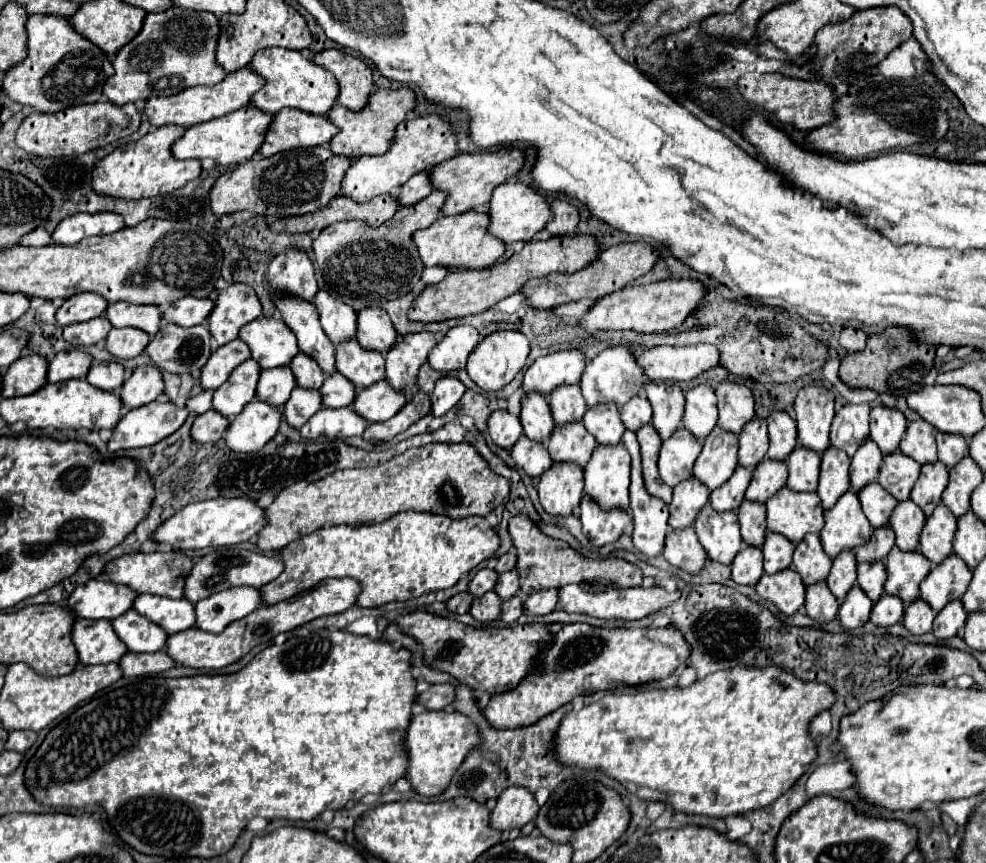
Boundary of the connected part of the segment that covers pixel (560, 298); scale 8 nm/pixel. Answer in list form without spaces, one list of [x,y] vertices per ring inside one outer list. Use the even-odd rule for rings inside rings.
[[[627,242],[627,244],[617,244],[611,246],[607,250],[603,250],[599,254],[599,260],[595,260],[593,264],[589,264],[587,268],[575,272],[575,274],[563,274],[563,272],[555,272],[555,274],[547,274],[543,278],[535,278],[529,280],[523,286],[523,294],[527,296],[527,300],[535,306],[535,308],[553,308],[565,302],[575,302],[581,298],[603,298],[611,292],[621,290],[623,286],[627,286],[629,282],[633,282],[635,278],[647,274],[655,262],[659,260],[659,252],[647,244],[647,242]]]

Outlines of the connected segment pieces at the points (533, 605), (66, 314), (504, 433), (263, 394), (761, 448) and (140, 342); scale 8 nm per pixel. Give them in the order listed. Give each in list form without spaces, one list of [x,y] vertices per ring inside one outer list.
[[[541,590],[531,594],[525,600],[525,610],[533,612],[533,614],[549,614],[557,608],[557,600],[559,598],[559,590]]]
[[[75,294],[57,310],[57,322],[69,326],[75,322],[87,322],[91,318],[103,316],[109,302],[101,294]]]
[[[495,410],[487,422],[489,426],[489,434],[493,438],[493,442],[499,446],[499,448],[511,448],[519,436],[523,434],[523,428],[521,428],[521,422],[517,416],[509,414],[507,410]]]
[[[289,366],[263,370],[257,384],[257,398],[273,406],[283,406],[293,388],[295,388],[295,376],[291,374]]]
[[[757,416],[749,420],[739,434],[739,464],[745,468],[757,466],[767,454],[767,448],[769,448],[767,424],[763,418]]]
[[[113,328],[105,340],[105,348],[117,358],[135,358],[139,356],[149,342],[149,334],[139,328]]]

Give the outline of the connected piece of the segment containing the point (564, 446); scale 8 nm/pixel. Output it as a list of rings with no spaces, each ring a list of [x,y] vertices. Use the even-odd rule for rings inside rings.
[[[571,422],[571,426],[557,426],[549,438],[549,454],[553,462],[577,462],[581,468],[591,458],[593,448],[597,446],[593,434],[585,430],[581,422]]]

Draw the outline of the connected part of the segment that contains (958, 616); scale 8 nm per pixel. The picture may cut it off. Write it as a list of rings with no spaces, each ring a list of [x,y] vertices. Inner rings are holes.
[[[961,600],[949,602],[933,620],[933,634],[937,640],[945,640],[957,634],[959,628],[963,628],[967,620],[967,612],[963,610]]]

